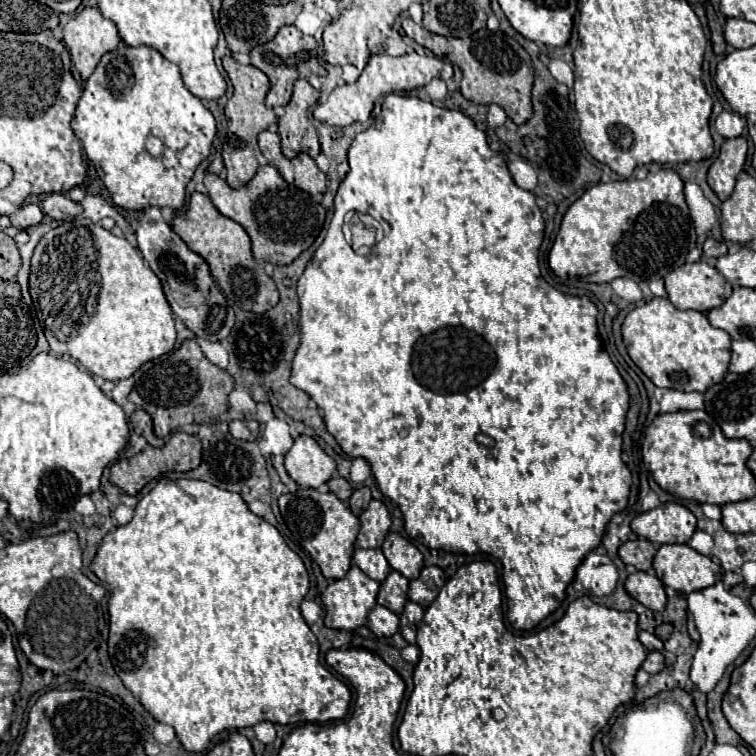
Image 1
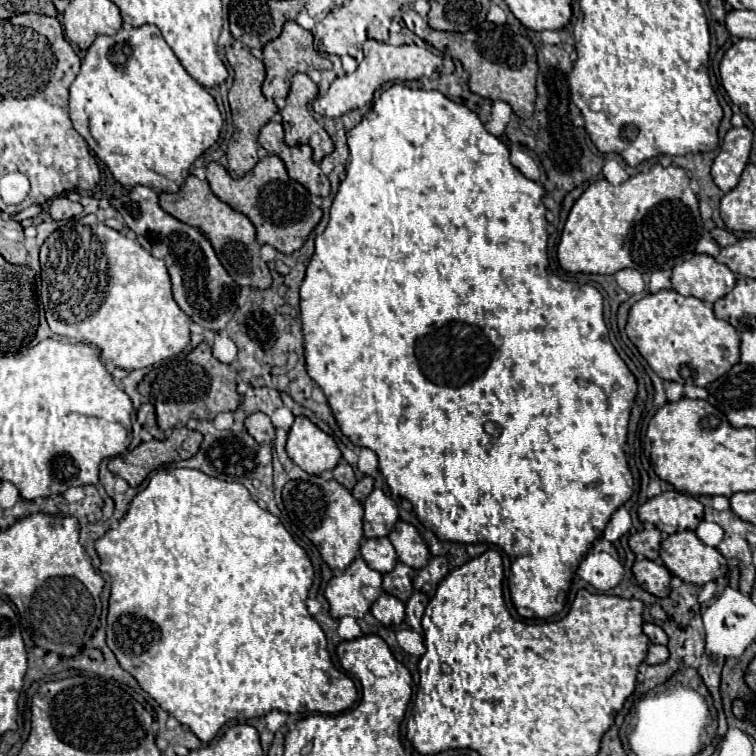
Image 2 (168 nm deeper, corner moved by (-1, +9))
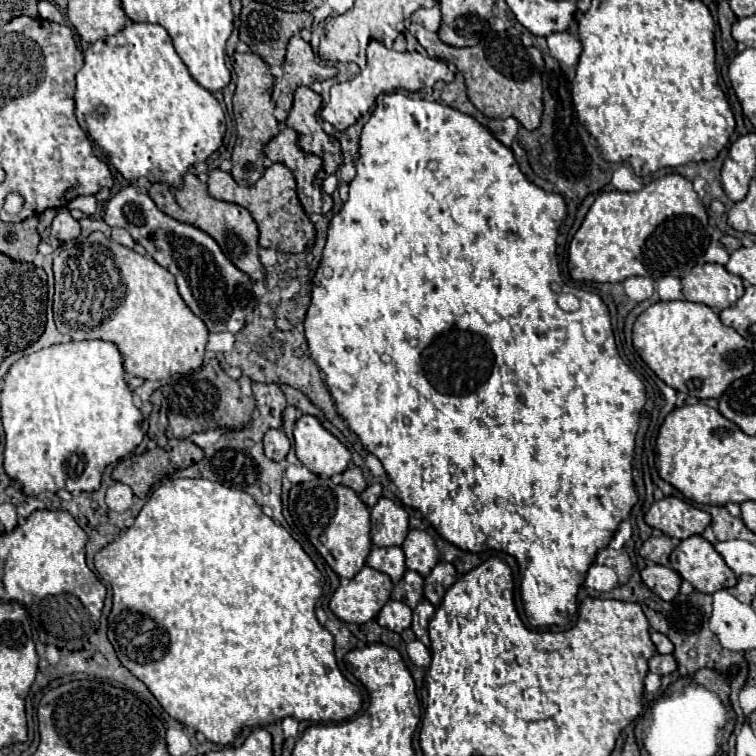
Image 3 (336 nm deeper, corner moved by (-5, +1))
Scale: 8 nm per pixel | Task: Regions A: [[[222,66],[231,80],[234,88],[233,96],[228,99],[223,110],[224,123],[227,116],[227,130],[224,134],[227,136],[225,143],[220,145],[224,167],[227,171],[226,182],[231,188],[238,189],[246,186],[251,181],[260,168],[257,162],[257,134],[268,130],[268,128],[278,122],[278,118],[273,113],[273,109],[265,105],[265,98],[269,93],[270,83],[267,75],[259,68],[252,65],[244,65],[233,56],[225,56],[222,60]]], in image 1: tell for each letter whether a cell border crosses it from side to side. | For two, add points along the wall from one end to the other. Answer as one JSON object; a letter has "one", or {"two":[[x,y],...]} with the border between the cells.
{"A":"one"}

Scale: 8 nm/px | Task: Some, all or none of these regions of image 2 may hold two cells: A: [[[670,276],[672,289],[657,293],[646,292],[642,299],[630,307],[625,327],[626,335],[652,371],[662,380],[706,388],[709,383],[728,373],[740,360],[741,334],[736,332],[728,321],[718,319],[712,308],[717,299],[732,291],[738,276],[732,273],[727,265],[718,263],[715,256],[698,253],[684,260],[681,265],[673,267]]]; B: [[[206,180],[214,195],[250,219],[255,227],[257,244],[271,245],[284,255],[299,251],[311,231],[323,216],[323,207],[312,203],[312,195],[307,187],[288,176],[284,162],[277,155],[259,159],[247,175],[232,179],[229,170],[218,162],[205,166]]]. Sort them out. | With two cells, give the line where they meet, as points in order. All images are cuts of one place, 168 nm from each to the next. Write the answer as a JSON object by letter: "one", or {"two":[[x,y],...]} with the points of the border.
{"A":{"two":[[672,288],[681,294],[695,296],[711,305]]},"B":"one"}

